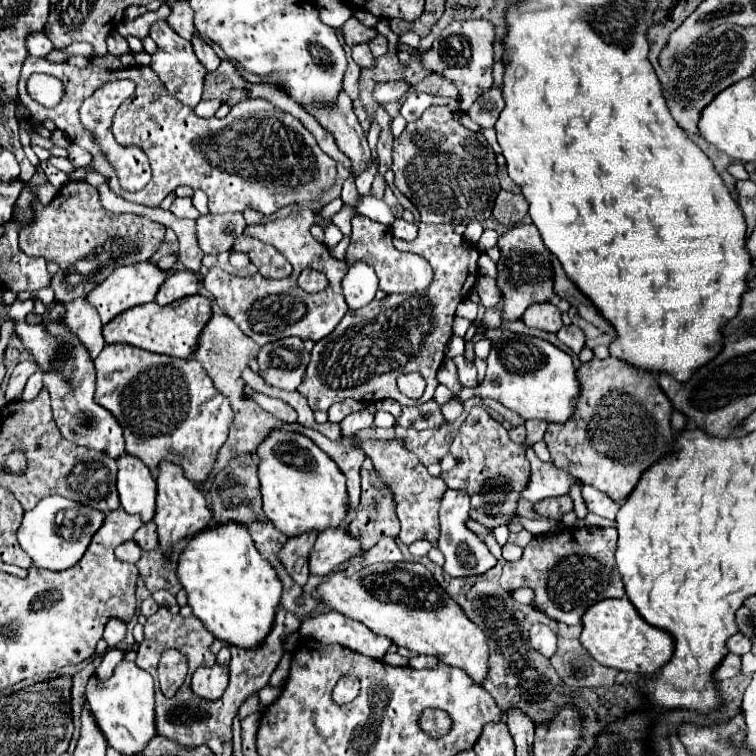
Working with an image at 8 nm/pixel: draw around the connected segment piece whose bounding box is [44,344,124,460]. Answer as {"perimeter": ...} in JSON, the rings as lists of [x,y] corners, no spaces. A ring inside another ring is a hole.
{"perimeter":[[[76,344],[78,348],[72,348],[72,364],[76,364],[76,376],[72,376],[72,384],[68,384],[68,380],[64,380],[64,376],[44,376],[44,388],[50,392],[52,396],[52,414],[54,420],[62,432],[62,436],[78,446],[86,446],[98,452],[104,452],[108,456],[112,456],[114,460],[120,458],[124,454],[124,438],[122,438],[122,428],[116,422],[116,418],[106,410],[100,408],[94,402],[94,386],[96,386],[96,372],[94,372],[94,362],[88,360],[88,352],[84,352],[84,348],[80,348],[80,344]]]}

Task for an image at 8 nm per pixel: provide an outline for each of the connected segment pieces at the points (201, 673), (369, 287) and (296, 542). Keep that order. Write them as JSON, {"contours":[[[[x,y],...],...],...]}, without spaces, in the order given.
{"contours":[[[[214,664],[212,668],[206,666],[198,668],[192,674],[190,682],[192,692],[204,700],[218,700],[224,694],[226,686],[228,686],[228,668],[218,664]]],[[[352,264],[342,280],[344,300],[350,310],[360,310],[368,306],[378,290],[376,272],[368,264]]],[[[294,536],[288,538],[288,544],[284,544],[284,548],[278,552],[280,564],[300,586],[304,586],[308,580],[308,552],[314,540],[316,536]]]]}

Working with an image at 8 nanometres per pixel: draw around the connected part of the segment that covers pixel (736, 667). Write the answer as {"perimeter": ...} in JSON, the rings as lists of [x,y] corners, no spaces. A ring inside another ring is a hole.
{"perimeter":[[[728,654],[728,656],[722,660],[722,664],[718,666],[718,670],[714,672],[714,678],[716,678],[716,680],[734,678],[736,674],[740,674],[740,664],[742,664],[740,656],[736,656],[736,654]]]}

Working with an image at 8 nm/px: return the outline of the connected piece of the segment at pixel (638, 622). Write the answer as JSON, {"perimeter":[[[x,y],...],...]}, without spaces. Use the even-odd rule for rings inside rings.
{"perimeter":[[[610,598],[590,606],[582,616],[580,644],[602,666],[610,666],[622,672],[634,672],[642,676],[656,674],[672,658],[674,652],[672,636],[644,622],[628,598]]]}

